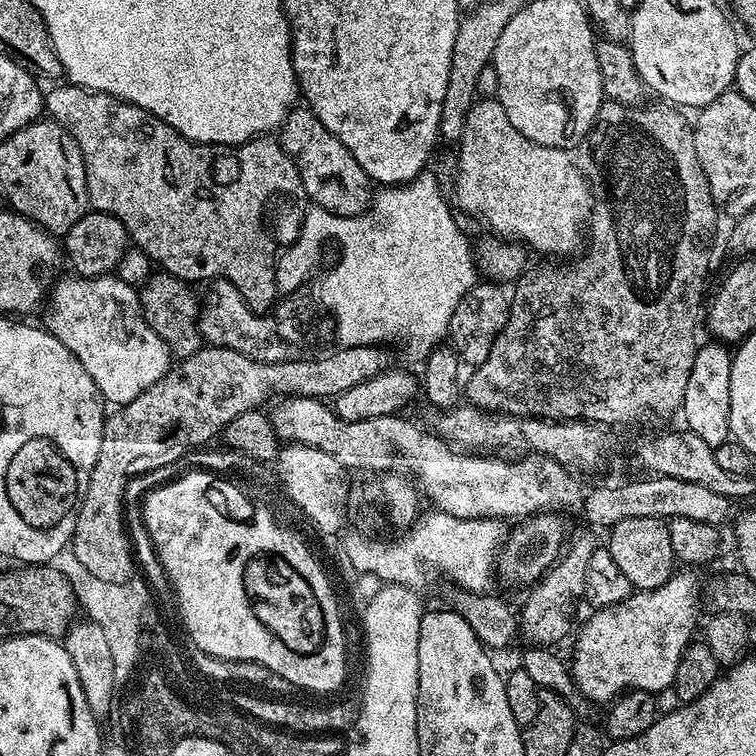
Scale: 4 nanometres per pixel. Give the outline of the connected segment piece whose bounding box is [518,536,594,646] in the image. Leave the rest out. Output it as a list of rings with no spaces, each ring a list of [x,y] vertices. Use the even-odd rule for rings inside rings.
[[[580,536],[576,541],[565,547],[559,560],[553,564],[551,570],[541,580],[531,585],[528,601],[524,609],[519,609],[519,635],[524,638],[528,646],[556,646],[559,640],[564,640],[573,631],[572,628],[572,603],[584,600],[586,590],[586,568],[590,566],[593,541]]]

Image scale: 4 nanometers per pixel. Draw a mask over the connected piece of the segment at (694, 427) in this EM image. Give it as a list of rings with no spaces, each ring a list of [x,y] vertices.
[[[701,343],[696,349],[694,366],[686,382],[682,405],[687,431],[698,434],[706,446],[717,448],[730,439],[730,366],[733,353],[723,343]]]

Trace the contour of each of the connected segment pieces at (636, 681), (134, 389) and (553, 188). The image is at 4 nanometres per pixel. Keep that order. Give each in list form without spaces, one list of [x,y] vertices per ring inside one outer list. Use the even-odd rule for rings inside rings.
[[[680,571],[673,574],[673,576],[669,578],[669,580],[667,580],[667,582],[661,588],[655,588],[653,592],[642,592],[636,590],[633,591],[632,595],[627,596],[620,604],[615,604],[609,608],[602,608],[593,611],[591,613],[593,616],[581,626],[580,633],[578,633],[578,628],[578,631],[575,633],[575,636],[577,635],[576,645],[574,645],[572,648],[572,660],[570,658],[570,671],[577,690],[579,690],[586,699],[591,700],[593,705],[600,706],[600,704],[604,703],[604,705],[607,705],[609,702],[615,701],[617,697],[619,697],[625,690],[639,690],[642,692],[657,694],[663,691],[664,688],[672,687],[672,683],[674,682],[674,674],[678,670],[678,662],[682,658],[682,654],[686,650],[686,646],[693,643],[695,636],[692,635],[694,635],[695,632],[697,635],[698,624],[696,628],[696,619],[698,619],[700,616],[700,608],[702,612],[702,580],[700,584],[698,577],[691,576],[691,574],[688,573],[691,571]]]
[[[67,274],[57,282],[53,288],[50,288],[50,300],[52,296],[52,313],[48,316],[46,327],[48,331],[55,334],[58,342],[62,342],[62,346],[66,346],[66,350],[70,350],[70,354],[74,354],[74,358],[78,358],[78,362],[82,362],[82,366],[86,366],[86,374],[90,374],[90,378],[94,378],[94,386],[98,386],[101,396],[112,406],[123,406],[129,404],[134,398],[138,398],[138,394],[142,394],[142,390],[146,390],[150,386],[154,386],[154,382],[158,382],[166,375],[170,367],[170,353],[168,347],[162,342],[162,338],[158,338],[158,334],[154,334],[154,330],[144,320],[144,312],[140,308],[140,297],[137,289],[131,284],[122,282],[115,274],[106,276],[78,276],[75,274]]]
[[[480,98],[477,99],[477,102],[474,107],[470,110],[470,114],[466,118],[466,130],[462,134],[462,138],[458,142],[458,148],[460,148],[460,173],[456,176],[456,200],[455,203],[458,205],[460,203],[460,208],[464,212],[469,212],[472,216],[477,216],[480,220],[485,220],[486,223],[489,224],[490,227],[493,228],[495,235],[497,237],[503,238],[509,242],[519,242],[521,245],[527,246],[529,249],[530,247],[533,248],[536,252],[545,252],[548,256],[564,256],[567,252],[572,252],[575,250],[576,247],[579,246],[580,243],[583,245],[586,240],[586,233],[589,231],[590,228],[590,221],[592,218],[592,187],[588,184],[588,179],[586,179],[582,173],[580,173],[580,166],[579,163],[574,159],[573,153],[571,151],[562,149],[562,148],[551,148],[550,146],[542,146],[538,142],[530,142],[530,138],[526,138],[526,134],[522,134],[518,130],[514,130],[514,125],[510,123],[510,118],[506,118],[506,110],[500,104],[499,99],[496,98]]]

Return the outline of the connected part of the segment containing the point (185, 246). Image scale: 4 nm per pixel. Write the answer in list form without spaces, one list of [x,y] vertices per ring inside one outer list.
[[[63,87],[54,89],[52,93],[50,91],[47,93],[46,112],[51,119],[69,132],[82,154],[84,169],[86,170],[89,205],[97,212],[117,216],[122,222],[122,226],[126,226],[129,241],[135,247],[144,251],[152,259],[153,265],[169,272],[171,276],[177,276],[178,279],[187,281],[191,281],[192,276],[208,276],[207,278],[229,280],[255,312],[267,313],[271,309],[268,307],[275,300],[278,300],[278,293],[273,280],[274,253],[272,254],[272,248],[268,245],[270,233],[268,228],[260,223],[260,214],[264,211],[260,204],[264,206],[264,196],[268,196],[268,192],[276,192],[276,188],[292,188],[292,184],[296,184],[296,177],[299,176],[295,162],[284,152],[284,147],[281,146],[279,139],[257,138],[248,140],[239,147],[223,144],[194,144],[182,134],[178,134],[178,130],[174,130],[166,122],[156,119],[152,113],[133,104],[128,104],[125,100],[118,99],[117,96],[107,96],[105,92],[92,92],[89,88]]]

